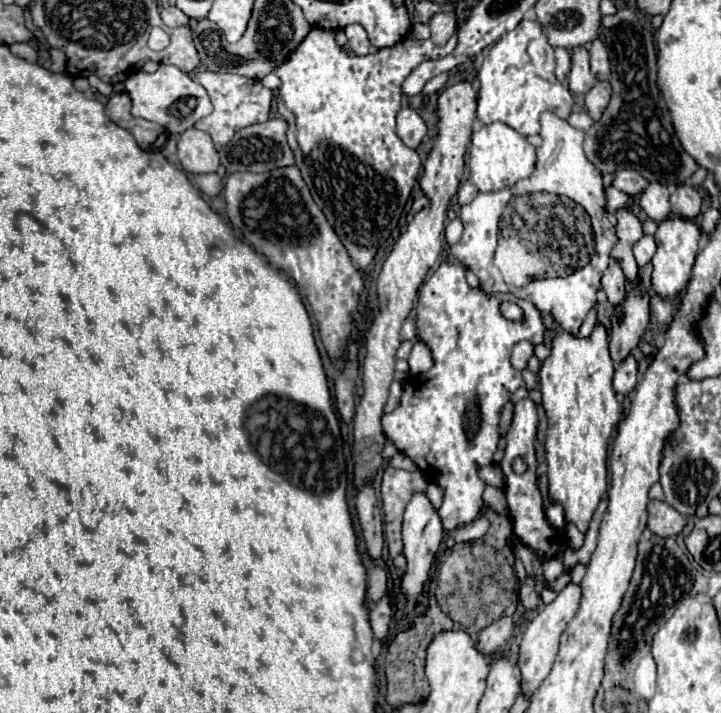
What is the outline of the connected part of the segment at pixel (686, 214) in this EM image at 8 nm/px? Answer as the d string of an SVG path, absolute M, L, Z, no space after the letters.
M686 184L678 186L670 202L672 202L672 212L680 218L696 218L700 214L702 198L692 186L686 186Z

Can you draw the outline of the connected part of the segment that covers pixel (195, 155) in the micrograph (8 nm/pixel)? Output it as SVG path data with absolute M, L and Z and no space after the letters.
M188 128L178 138L178 160L182 168L190 174L216 172L220 166L220 156L212 144L210 134L202 130Z

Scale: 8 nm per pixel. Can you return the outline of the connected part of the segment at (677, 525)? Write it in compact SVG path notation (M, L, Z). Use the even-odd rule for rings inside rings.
M650 500L648 504L648 528L660 536L660 538L670 538L678 536L682 528L686 526L686 518L676 512L670 504L662 500Z

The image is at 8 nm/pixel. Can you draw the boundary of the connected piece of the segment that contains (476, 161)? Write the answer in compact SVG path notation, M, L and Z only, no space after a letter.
M494 122L488 126L482 126L478 132L472 134L472 144L468 152L468 168L472 182L478 186L480 192L494 192L508 188L516 184L518 180L524 180L532 174L536 166L536 150L528 140L512 130L510 126L502 122Z

